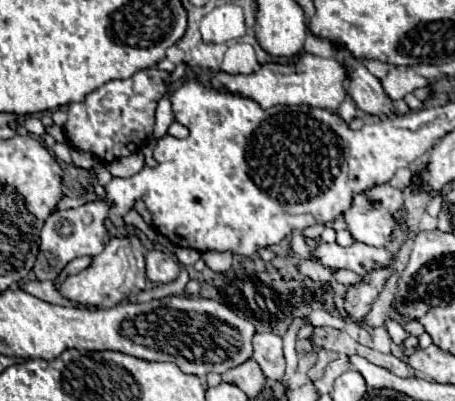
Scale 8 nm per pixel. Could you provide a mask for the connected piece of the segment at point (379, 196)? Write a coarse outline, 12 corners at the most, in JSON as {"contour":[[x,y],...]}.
{"contour":[[391,184],[357,194],[345,212],[353,240],[387,246],[403,192]]}

